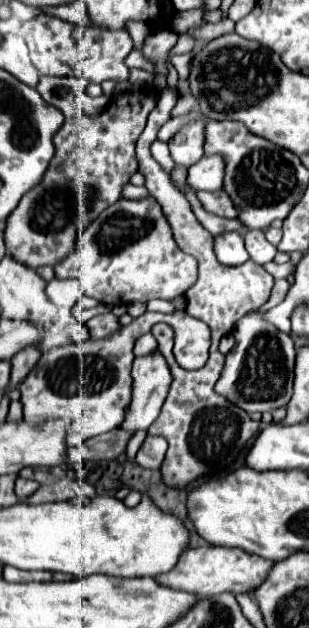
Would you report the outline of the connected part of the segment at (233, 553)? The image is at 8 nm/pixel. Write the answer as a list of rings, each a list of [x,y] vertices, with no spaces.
[[[201,546],[201,548],[189,548],[183,552],[181,560],[169,574],[159,574],[157,582],[171,586],[175,590],[185,590],[201,596],[217,596],[223,592],[231,594],[253,594],[261,582],[265,582],[265,576],[269,574],[273,560],[257,558],[255,554],[247,554],[241,548],[219,548],[219,546]]]

